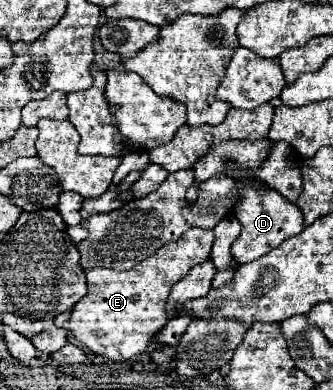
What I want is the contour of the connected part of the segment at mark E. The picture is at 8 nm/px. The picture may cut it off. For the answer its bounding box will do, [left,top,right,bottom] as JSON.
[67,229,211,361]

